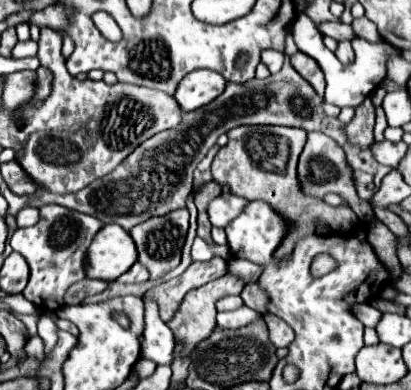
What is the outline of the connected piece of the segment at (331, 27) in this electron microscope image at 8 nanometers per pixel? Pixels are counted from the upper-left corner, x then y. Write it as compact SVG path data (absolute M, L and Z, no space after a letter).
M340 21L322 23L320 29L322 29L322 35L328 35L328 37L332 37L332 39L336 39L336 41L344 41L344 39L352 41L352 39L356 39L356 33L354 33L352 25L344 25L344 23L340 23Z

